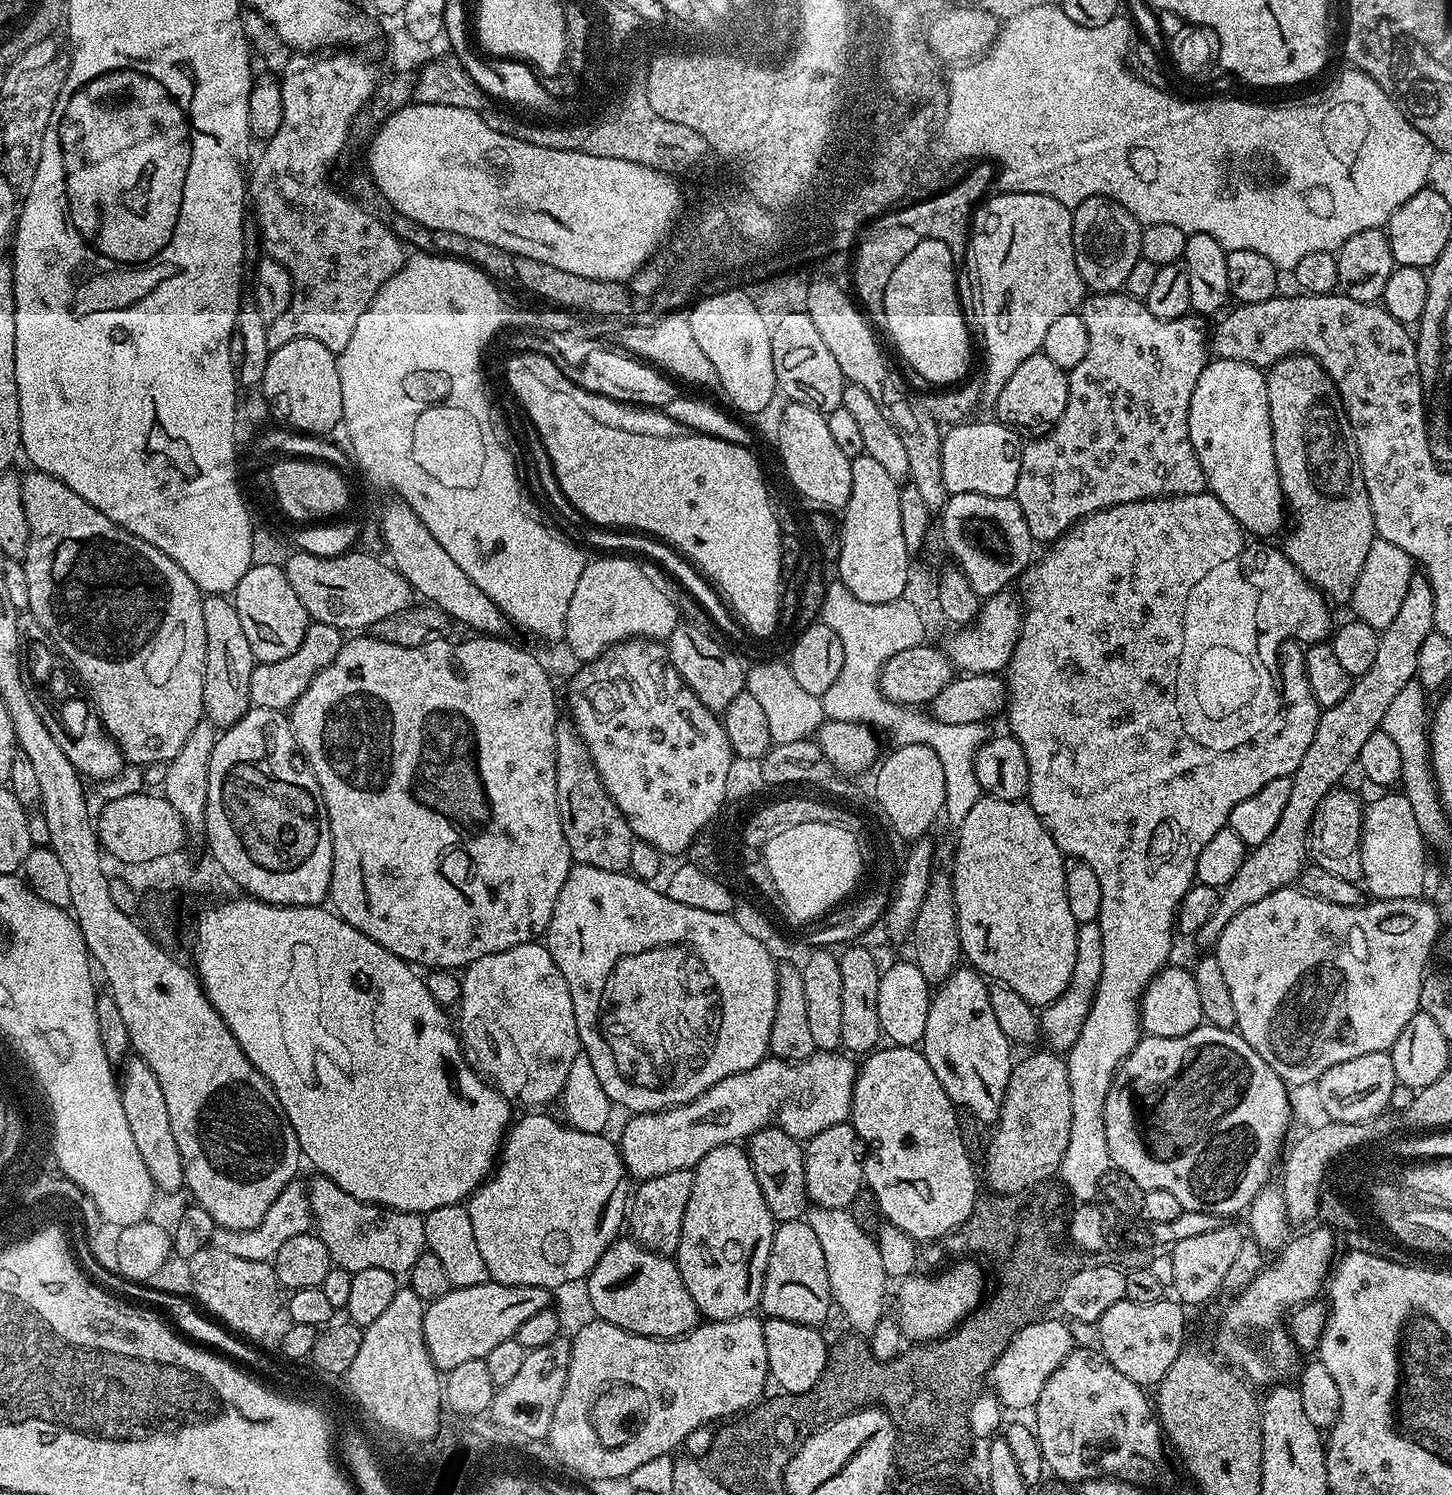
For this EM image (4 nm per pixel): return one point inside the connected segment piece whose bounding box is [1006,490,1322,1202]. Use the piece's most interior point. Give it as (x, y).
(1133, 772)

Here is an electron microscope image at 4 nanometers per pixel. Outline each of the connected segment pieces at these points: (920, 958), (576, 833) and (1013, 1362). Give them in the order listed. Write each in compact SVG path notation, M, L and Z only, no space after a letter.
M933 871L930 886L926 886L926 898L918 910L918 918L914 918L914 926L910 937L912 944L911 959L922 970L922 978L926 978L929 986L939 986L951 972L955 972L962 960L960 951L960 931L956 917L954 902L954 886L951 875L947 871Z
M568 722L556 725L556 781L562 834L566 834L566 844L570 846L573 861L598 870L628 872L630 846L634 839L628 819L602 786L598 770L582 738Z
M1041 1318L1026 1326L1026 1330L1018 1333L1014 1342L1006 1346L1002 1358L994 1362L990 1373L990 1388L1005 1409L1031 1409L1042 1394L1042 1386L1050 1382L1050 1374L1054 1374L1054 1370L1058 1370L1058 1366L1062 1366L1064 1359L1072 1353L1074 1341L1071 1330L1067 1328L1069 1325L1063 1319L1048 1319Z

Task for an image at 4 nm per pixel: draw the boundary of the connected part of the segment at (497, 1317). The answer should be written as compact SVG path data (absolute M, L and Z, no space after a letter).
M489 1282L465 1288L452 1287L424 1310L424 1337L434 1366L447 1374L462 1362L487 1358L498 1342L515 1337L518 1326L522 1326L526 1318L549 1307L548 1296L549 1289L538 1286L506 1286Z

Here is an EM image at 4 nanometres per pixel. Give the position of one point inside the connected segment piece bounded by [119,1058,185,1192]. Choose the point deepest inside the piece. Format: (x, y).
(141, 1097)

